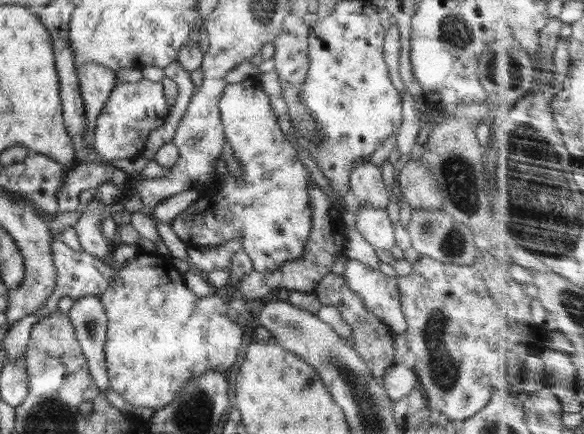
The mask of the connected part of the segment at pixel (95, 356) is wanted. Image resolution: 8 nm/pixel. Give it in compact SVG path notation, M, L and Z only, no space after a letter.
M97 296L80 297L74 300L68 317L74 325L94 385L106 397L109 378L105 363L107 314L104 305Z

